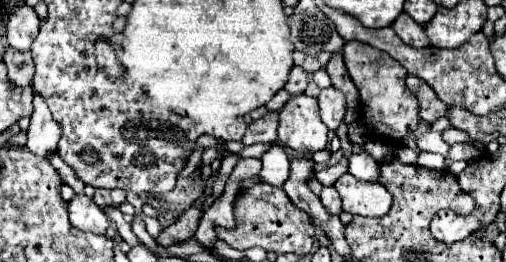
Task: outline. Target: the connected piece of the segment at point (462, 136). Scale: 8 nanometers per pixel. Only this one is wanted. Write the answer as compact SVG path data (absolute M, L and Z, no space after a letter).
M450 127L450 129L446 129L444 131L444 141L448 143L448 145L454 145L454 143L472 143L472 145L476 145L478 149L482 147L482 145L478 145L478 143L474 143L466 133L462 133L462 131L458 131L458 129L454 129L454 127Z

